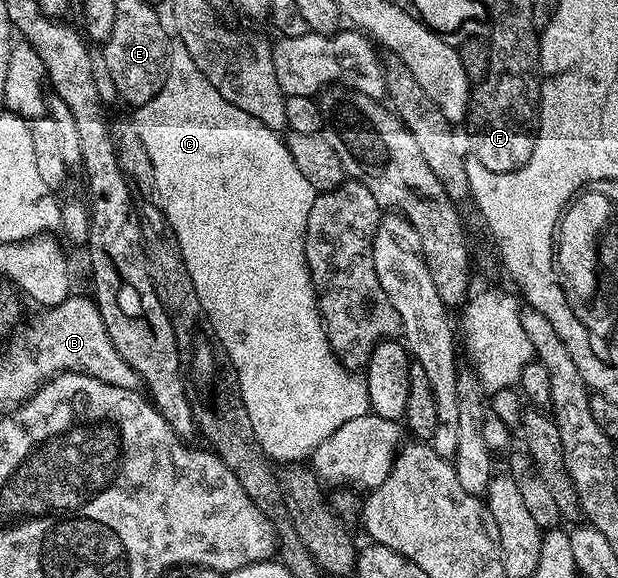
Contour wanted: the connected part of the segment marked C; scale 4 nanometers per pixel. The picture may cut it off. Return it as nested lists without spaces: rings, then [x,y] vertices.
[[[189,51],[175,53],[175,57],[167,54],[167,77],[163,86],[153,100],[134,110],[133,124],[137,135],[143,144],[143,152],[149,162],[153,193],[161,206],[167,222],[173,227],[177,235],[177,243],[181,243],[181,255],[185,259],[185,267],[189,271],[189,279],[193,279],[193,287],[197,291],[197,299],[201,299],[201,307],[205,311],[207,321],[215,332],[215,338],[223,345],[227,358],[231,361],[231,368],[239,376],[239,390],[241,399],[245,403],[245,411],[249,411],[249,423],[253,423],[253,435],[259,441],[264,454],[272,462],[299,463],[310,458],[312,451],[337,427],[345,427],[349,419],[357,419],[365,415],[371,408],[367,382],[358,372],[344,369],[343,364],[335,358],[335,352],[329,347],[329,341],[323,330],[323,320],[319,317],[319,303],[315,300],[315,288],[311,286],[309,267],[305,259],[305,227],[309,223],[309,207],[313,207],[317,196],[315,188],[301,175],[297,163],[293,163],[293,155],[289,155],[284,140],[265,127],[253,115],[245,115],[241,107],[233,107],[233,103],[226,101],[201,75],[197,63],[191,65],[193,59],[187,61]]]

